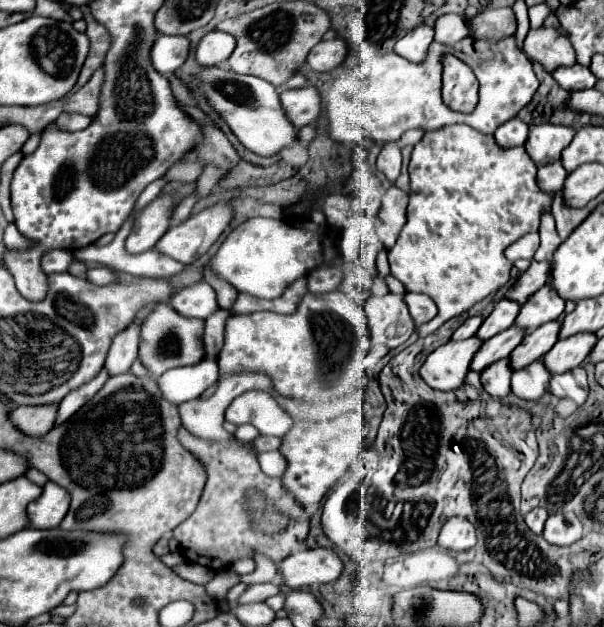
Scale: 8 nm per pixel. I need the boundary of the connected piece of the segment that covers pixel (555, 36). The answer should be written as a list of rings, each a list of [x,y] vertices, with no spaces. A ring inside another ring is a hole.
[[[553,27],[531,29],[523,41],[523,51],[547,71],[559,65],[575,65],[575,51],[569,37]]]

